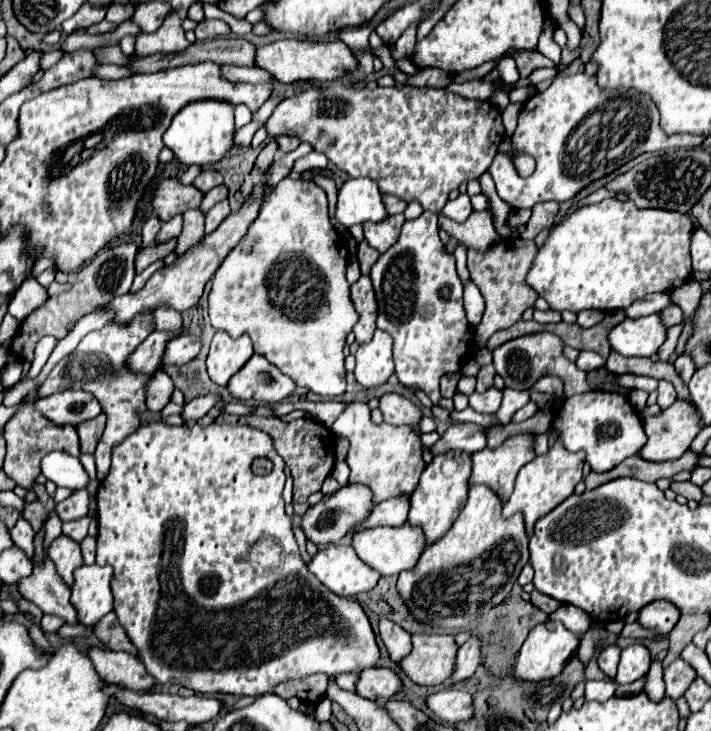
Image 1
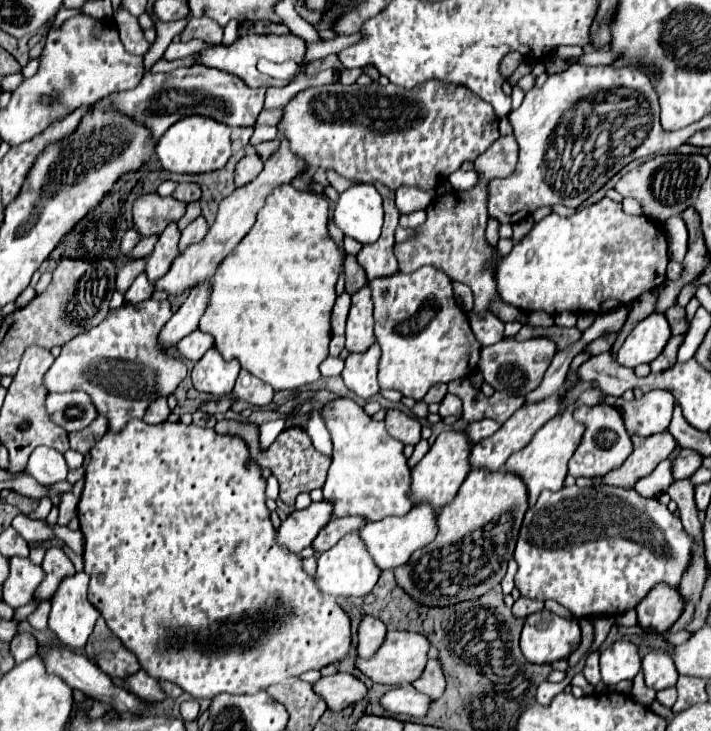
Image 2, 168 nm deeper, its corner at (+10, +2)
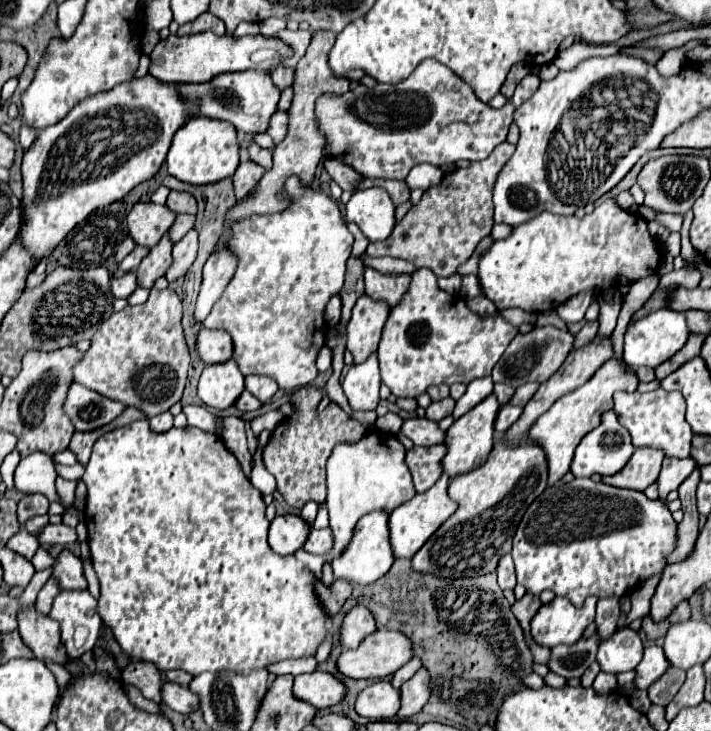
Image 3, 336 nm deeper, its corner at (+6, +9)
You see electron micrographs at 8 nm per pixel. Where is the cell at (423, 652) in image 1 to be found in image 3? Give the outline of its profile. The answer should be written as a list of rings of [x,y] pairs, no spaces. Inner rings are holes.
[[[374,631],[366,639],[362,639],[362,643],[356,649],[344,649],[336,659],[336,667],[344,677],[350,677],[350,679],[386,677],[410,661],[412,657],[410,647],[412,647],[410,639],[406,639],[406,635],[398,631]]]

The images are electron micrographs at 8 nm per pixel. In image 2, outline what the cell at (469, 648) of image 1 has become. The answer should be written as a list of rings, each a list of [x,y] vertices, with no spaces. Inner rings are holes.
[[[438,658],[428,660],[424,674],[422,674],[416,682],[412,682],[412,686],[414,686],[418,692],[428,694],[432,700],[436,700],[436,698],[440,698],[440,696],[444,694],[446,674],[442,674],[442,664],[438,662]]]

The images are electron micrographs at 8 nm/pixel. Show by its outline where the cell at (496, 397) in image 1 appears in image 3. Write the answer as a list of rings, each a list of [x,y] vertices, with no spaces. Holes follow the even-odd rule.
[[[448,397],[448,399],[442,399],[438,403],[432,403],[428,409],[426,409],[426,419],[432,419],[432,421],[440,421],[444,419],[446,415],[452,415],[454,411],[454,399]]]

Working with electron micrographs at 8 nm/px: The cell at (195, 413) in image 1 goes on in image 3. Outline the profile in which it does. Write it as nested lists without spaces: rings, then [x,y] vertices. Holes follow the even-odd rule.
[[[244,391],[244,393],[240,395],[240,399],[236,401],[236,407],[238,407],[240,411],[256,411],[256,409],[262,407],[262,401],[258,401],[250,391]]]

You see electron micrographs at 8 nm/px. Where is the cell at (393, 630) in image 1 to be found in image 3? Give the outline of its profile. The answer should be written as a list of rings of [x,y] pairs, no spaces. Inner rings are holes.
[[[356,605],[354,609],[350,609],[342,621],[342,627],[340,627],[340,645],[344,649],[354,649],[358,647],[358,643],[376,631],[376,623],[374,623],[374,617],[372,613],[362,607],[362,605]]]

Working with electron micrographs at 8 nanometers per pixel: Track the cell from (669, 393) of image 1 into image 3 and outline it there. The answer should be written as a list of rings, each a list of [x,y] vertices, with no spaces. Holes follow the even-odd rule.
[[[650,391],[650,393],[614,393],[614,411],[618,421],[630,431],[632,445],[634,447],[650,447],[664,453],[664,457],[672,459],[686,459],[690,457],[690,445],[692,445],[692,431],[690,425],[684,419],[686,403],[678,391]]]

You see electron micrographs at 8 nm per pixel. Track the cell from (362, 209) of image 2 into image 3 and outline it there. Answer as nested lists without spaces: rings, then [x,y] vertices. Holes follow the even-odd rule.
[[[382,187],[356,191],[346,203],[346,221],[352,221],[370,241],[382,241],[390,237],[396,215],[390,195]]]

